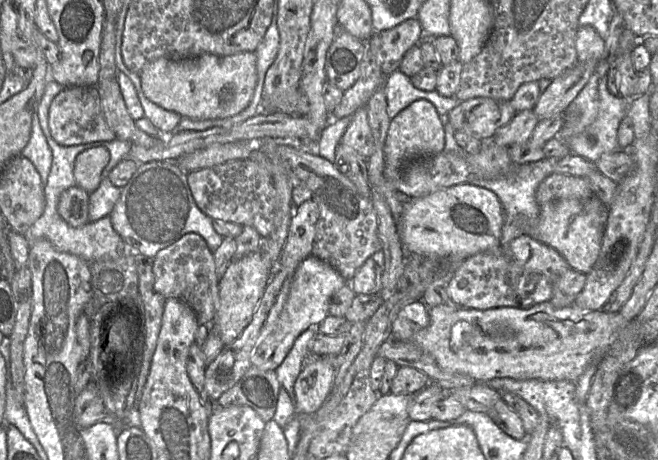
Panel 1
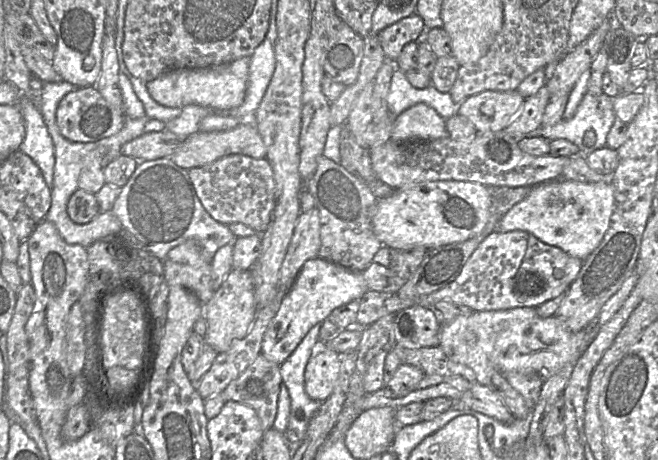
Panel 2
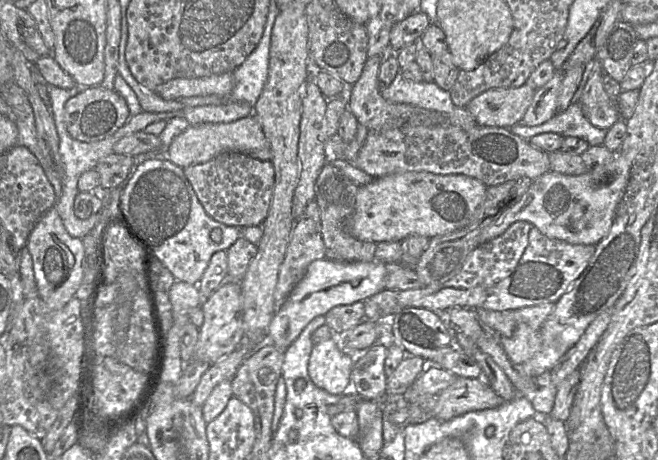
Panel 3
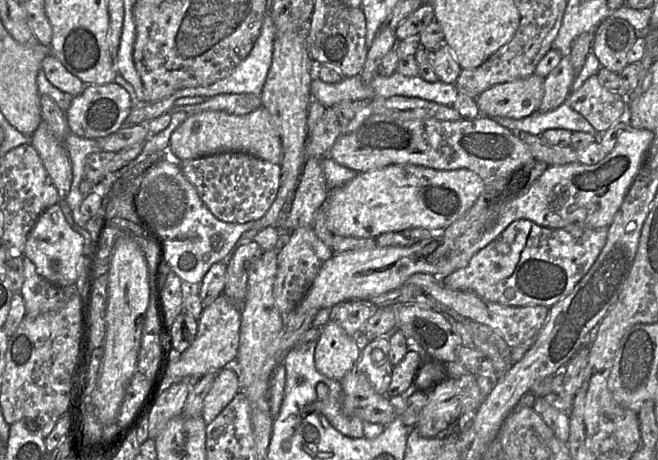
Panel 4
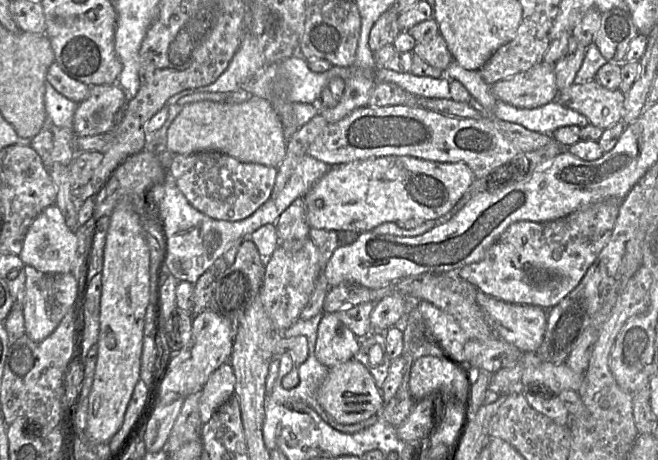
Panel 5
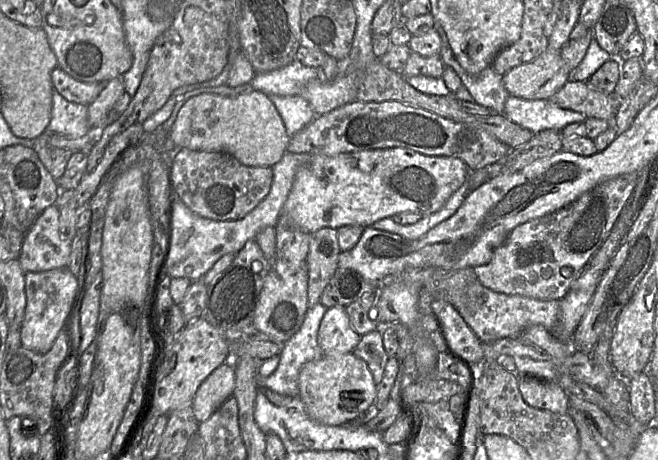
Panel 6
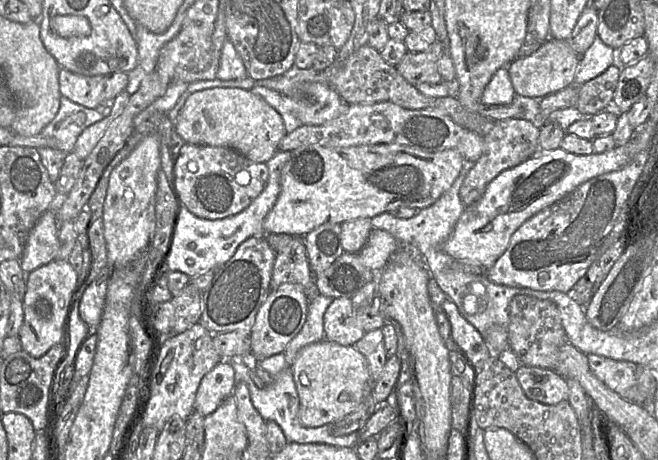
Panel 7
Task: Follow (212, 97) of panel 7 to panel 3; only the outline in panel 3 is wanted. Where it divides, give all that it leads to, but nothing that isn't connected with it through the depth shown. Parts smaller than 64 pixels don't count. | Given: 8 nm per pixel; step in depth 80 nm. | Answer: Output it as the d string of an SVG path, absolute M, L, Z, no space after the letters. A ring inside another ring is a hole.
M251 115L230 123L190 125L176 136L166 151L166 158L181 168L207 162L222 153L237 151L261 161L270 161L272 152L258 118Z

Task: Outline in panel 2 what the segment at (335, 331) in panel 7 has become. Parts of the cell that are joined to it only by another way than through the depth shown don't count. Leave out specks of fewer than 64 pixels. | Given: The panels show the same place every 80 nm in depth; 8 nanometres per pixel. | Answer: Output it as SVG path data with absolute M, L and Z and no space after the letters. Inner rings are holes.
M325 347L312 353L304 371L304 389L307 395L323 402L332 393L341 370L341 355Z

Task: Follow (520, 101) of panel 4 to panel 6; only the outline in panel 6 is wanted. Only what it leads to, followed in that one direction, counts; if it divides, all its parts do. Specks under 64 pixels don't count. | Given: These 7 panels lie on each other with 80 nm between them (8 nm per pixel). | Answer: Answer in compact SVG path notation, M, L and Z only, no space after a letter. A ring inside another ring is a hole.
M547 49L537 58L509 72L502 83L510 96L525 100L548 100L571 78L560 51Z

